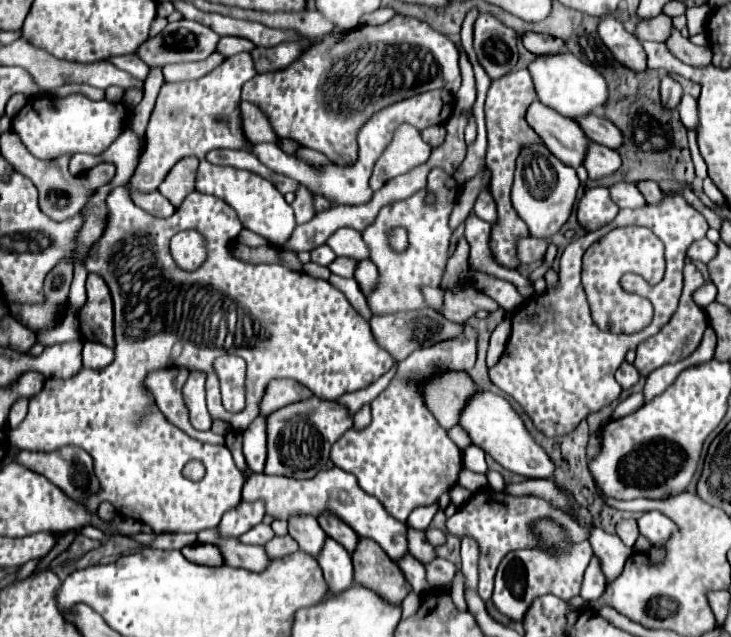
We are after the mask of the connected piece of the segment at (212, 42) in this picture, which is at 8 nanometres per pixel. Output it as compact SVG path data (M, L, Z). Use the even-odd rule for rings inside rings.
M180 19L168 23L162 33L144 41L138 47L138 57L150 67L164 67L166 63L204 61L216 51L220 35L196 21Z

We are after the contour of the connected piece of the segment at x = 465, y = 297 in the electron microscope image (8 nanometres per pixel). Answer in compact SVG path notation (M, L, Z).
M458 287L444 293L444 303L438 309L442 317L446 317L452 323L464 323L468 321L476 311L496 311L498 303L494 303L490 297L466 287Z

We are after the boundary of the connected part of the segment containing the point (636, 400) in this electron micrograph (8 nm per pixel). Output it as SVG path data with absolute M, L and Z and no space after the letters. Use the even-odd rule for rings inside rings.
M642 391L637 394L631 394L628 398L616 406L612 417L621 418L630 413L633 413L644 404L643 399L644 395Z

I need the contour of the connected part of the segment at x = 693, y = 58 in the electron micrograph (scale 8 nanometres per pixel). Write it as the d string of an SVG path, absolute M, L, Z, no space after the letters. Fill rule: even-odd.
M672 29L670 37L666 39L666 47L670 49L670 53L674 57L678 57L682 63L688 63L688 65L704 67L712 61L710 47L698 47L694 43L690 43L690 39L682 37L678 29Z

